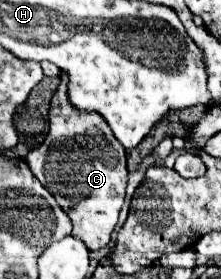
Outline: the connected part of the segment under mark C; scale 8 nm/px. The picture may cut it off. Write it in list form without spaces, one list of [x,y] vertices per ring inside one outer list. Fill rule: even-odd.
[[[60,75],[60,85],[50,101],[50,131],[38,149],[26,155],[26,163],[34,177],[54,193],[62,209],[72,219],[72,233],[80,237],[90,251],[98,251],[110,243],[110,235],[118,223],[118,213],[126,193],[126,149],[114,137],[106,119],[96,111],[74,109],[68,101],[68,77]]]

